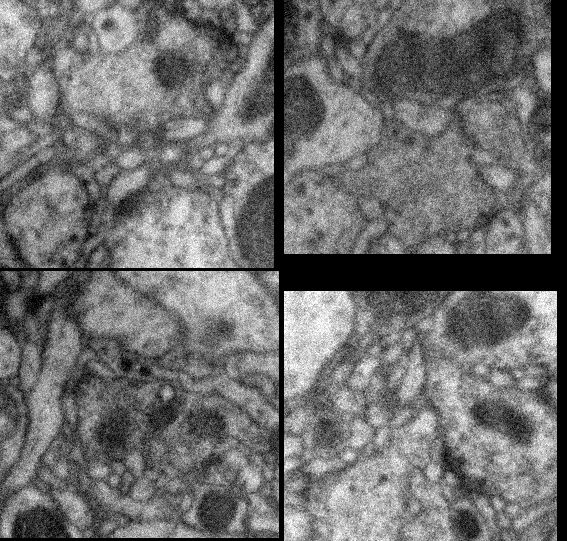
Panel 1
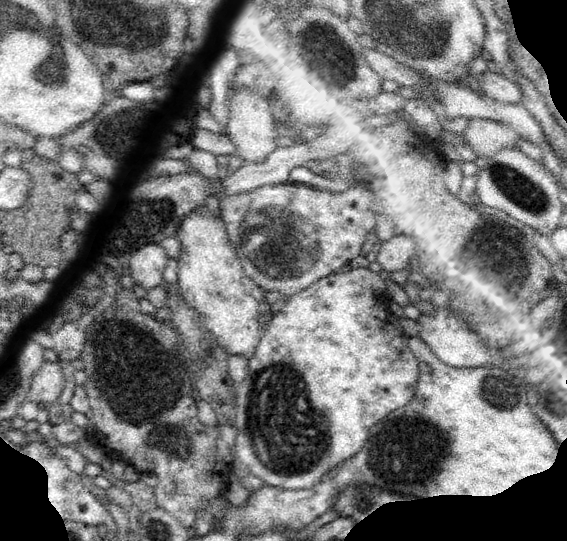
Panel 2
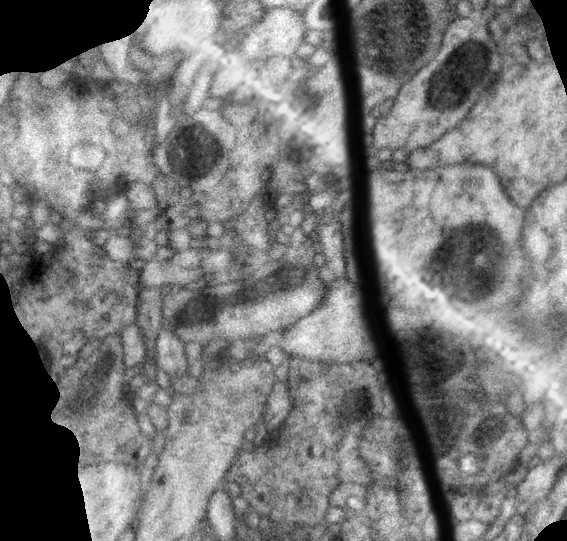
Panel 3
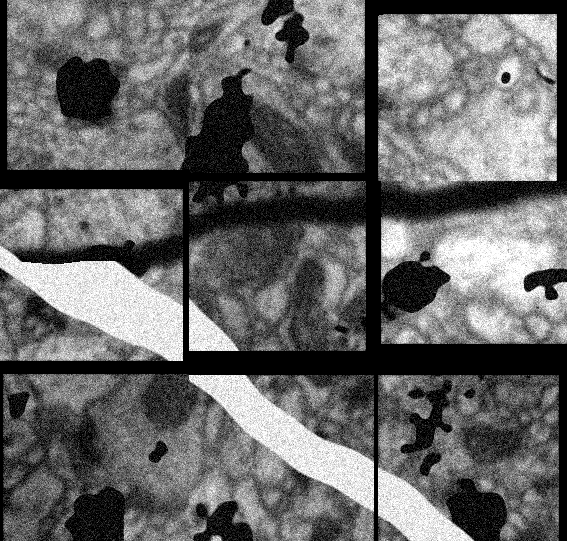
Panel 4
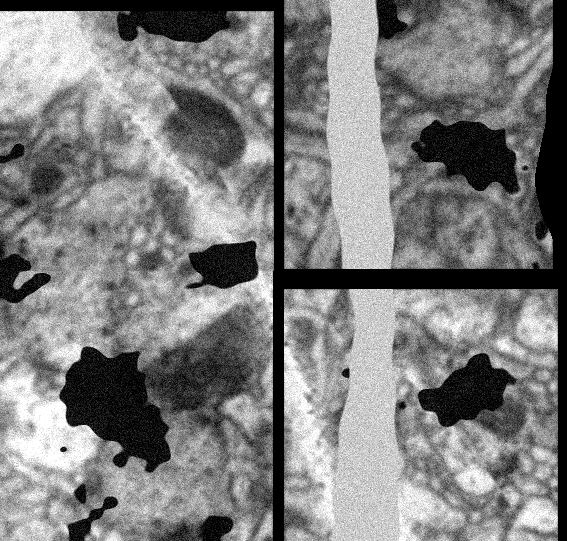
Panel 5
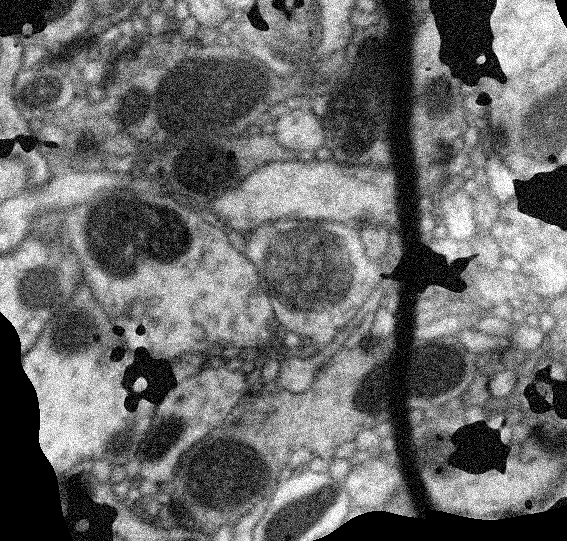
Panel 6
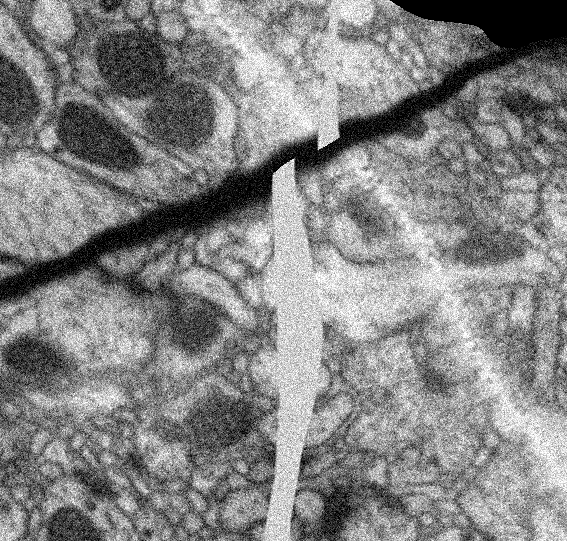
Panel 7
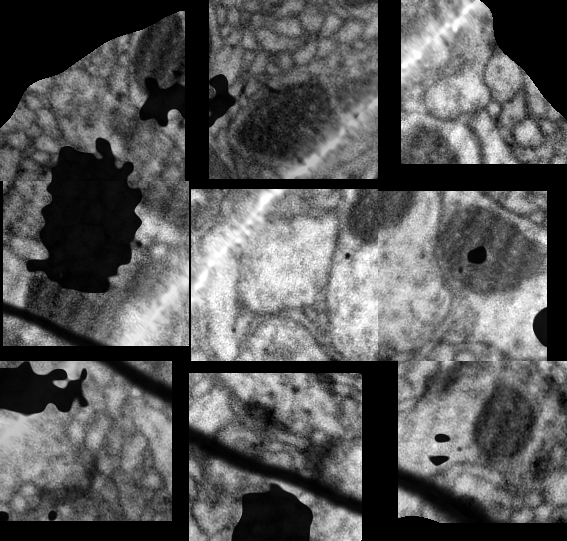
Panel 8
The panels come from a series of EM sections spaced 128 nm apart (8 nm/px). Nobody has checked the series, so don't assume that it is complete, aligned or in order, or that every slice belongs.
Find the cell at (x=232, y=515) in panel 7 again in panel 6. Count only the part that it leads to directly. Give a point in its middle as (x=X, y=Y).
(x=205, y=10)

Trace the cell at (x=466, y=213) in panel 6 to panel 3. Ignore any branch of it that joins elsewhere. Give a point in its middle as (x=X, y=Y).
(x=171, y=356)

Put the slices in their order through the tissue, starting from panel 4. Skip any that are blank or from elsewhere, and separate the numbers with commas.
4, 5, 1, 8, 2, 6, 3, 7

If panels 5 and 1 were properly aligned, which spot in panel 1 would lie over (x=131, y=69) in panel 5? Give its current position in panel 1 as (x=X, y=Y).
(x=425, y=344)

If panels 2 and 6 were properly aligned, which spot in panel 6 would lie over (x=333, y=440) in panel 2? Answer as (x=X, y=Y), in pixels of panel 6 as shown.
(x=96, y=274)

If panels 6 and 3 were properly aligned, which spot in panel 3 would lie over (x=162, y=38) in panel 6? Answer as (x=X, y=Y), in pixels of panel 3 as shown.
(x=479, y=486)

